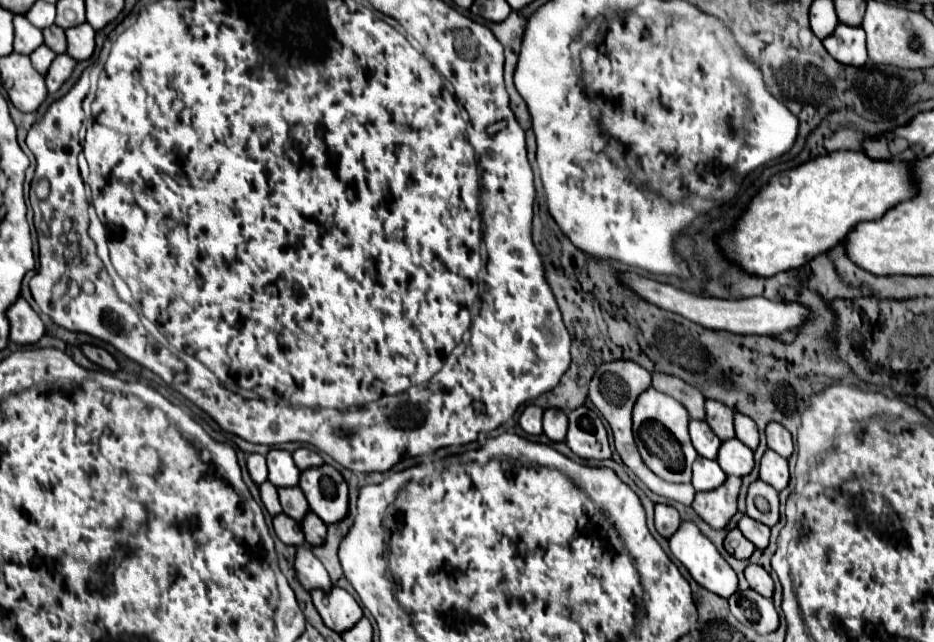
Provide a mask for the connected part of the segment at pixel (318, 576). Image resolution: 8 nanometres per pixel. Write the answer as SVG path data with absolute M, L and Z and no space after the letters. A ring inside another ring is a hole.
M309 545L297 547L297 559L295 559L295 569L299 575L301 585L311 591L311 589L331 589L331 579L323 567L323 563L313 555Z

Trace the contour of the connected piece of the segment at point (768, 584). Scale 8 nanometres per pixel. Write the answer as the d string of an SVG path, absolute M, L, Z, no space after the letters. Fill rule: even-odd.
M749 563L749 565L745 567L745 579L747 579L747 583L749 583L751 589L755 589L755 591L761 593L763 597L771 599L773 589L775 589L775 587L773 587L773 579L769 577L769 573L767 573L761 565Z

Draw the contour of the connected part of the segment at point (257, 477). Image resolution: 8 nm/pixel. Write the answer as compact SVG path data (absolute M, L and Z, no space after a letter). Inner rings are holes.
M251 453L247 457L247 467L249 467L249 473L251 473L251 477L253 477L253 481L257 485L261 485L267 479L267 465L265 465L265 457L263 455Z

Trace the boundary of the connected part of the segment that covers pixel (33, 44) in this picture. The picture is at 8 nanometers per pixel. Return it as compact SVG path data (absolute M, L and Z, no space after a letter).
M15 15L13 25L15 25L15 45L13 45L13 49L17 53L29 55L37 47L43 45L43 33L41 33L41 29L31 25L25 15Z

